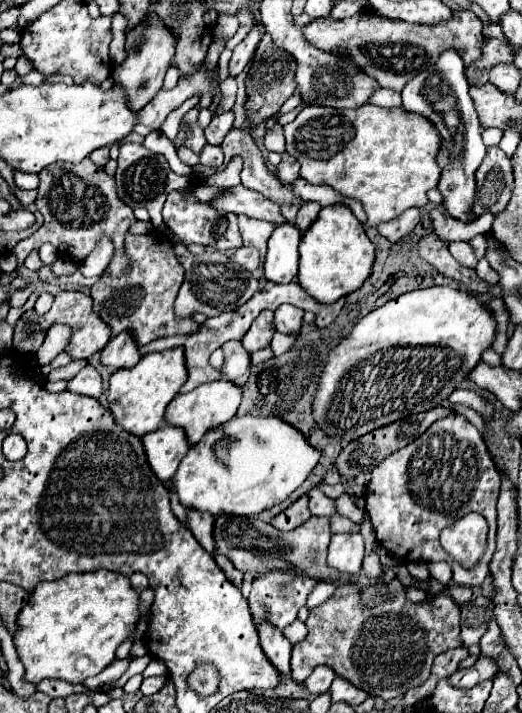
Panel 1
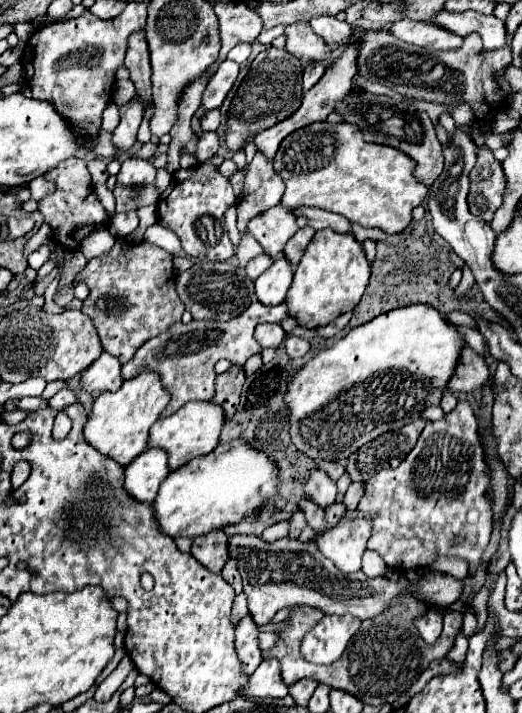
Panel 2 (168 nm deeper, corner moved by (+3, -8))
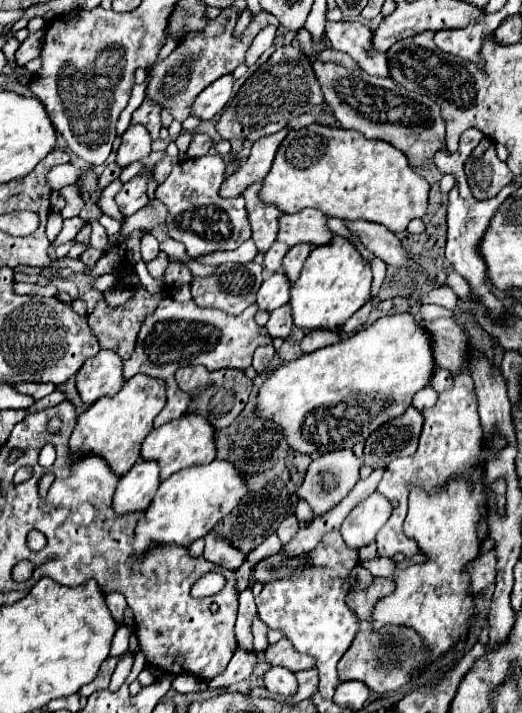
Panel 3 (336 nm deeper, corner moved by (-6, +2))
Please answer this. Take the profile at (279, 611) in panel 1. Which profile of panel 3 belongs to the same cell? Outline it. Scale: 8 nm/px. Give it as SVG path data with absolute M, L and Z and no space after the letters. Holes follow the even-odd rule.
M237 650L233 654L229 666L219 676L215 676L215 680L209 682L209 690L223 690L223 688L229 688L235 682L241 682L241 680L249 678L255 664L257 664L257 652Z

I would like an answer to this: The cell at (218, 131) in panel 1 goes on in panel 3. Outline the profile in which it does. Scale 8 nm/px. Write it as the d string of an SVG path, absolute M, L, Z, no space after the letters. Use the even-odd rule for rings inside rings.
M195 134L191 144L189 144L189 150L187 150L187 156L189 158L199 158L199 156L205 156L209 152L209 148L213 146L211 138L207 134Z

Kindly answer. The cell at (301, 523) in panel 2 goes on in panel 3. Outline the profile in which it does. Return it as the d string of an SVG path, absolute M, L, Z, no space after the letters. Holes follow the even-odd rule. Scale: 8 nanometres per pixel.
M289 516L289 518L285 518L285 520L279 524L279 528L277 528L277 536L279 536L279 540L281 540L283 544L287 544L287 542L295 536L297 530L299 530L299 522L297 522L297 518L295 518L295 516Z

